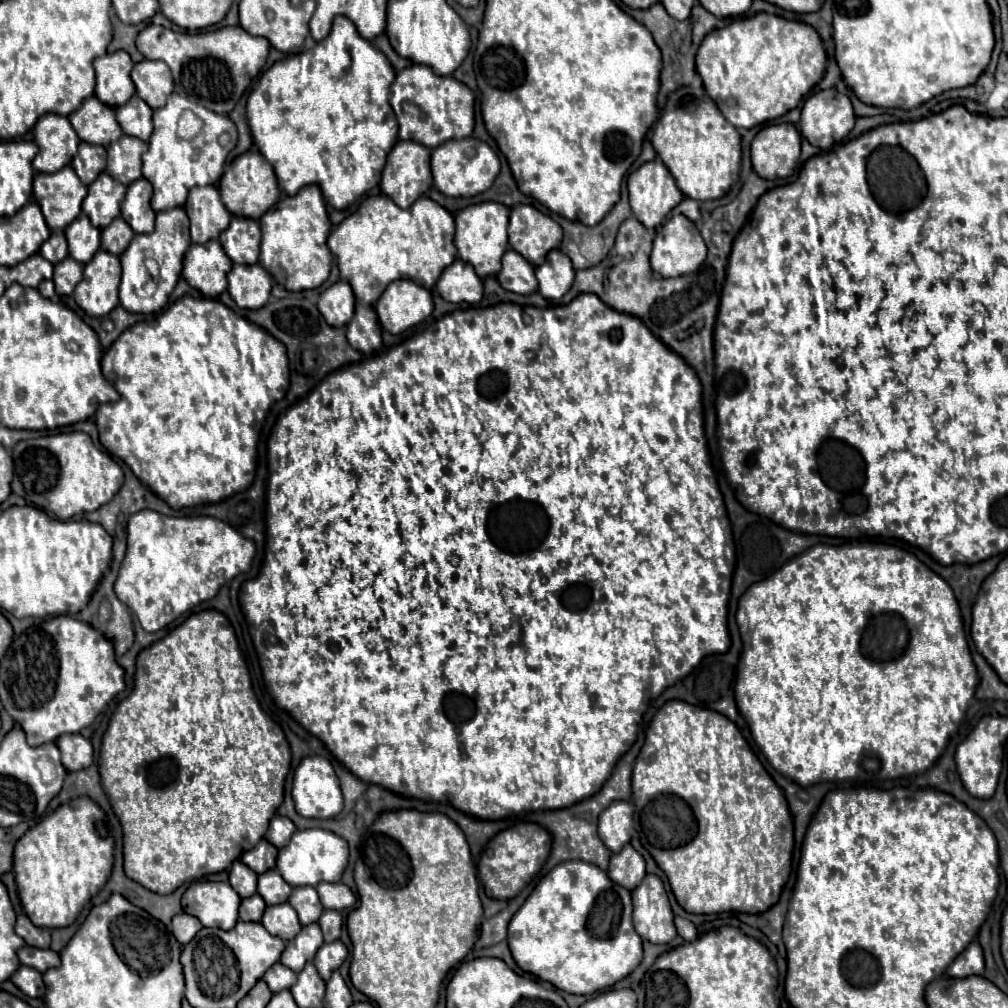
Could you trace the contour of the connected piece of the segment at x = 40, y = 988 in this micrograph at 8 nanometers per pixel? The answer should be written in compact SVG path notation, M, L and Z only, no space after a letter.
M22 965L14 975L12 975L12 983L28 997L44 997L44 981L42 981L42 973L38 973L36 969L28 969L26 965Z

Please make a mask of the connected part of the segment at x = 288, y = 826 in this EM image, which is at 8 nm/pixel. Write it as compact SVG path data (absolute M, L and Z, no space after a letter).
M276 815L270 821L270 829L266 833L266 841L272 843L276 849L282 849L288 843L288 837L292 837L294 831L296 831L296 827L292 825L292 821L288 821L288 817Z

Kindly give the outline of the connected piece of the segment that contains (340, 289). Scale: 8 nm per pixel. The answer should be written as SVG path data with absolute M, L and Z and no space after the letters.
M338 281L320 295L318 309L328 325L346 327L354 315L354 301L352 287L346 281Z

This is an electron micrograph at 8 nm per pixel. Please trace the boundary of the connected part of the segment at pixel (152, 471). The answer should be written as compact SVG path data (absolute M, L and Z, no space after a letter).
M182 297L174 305L170 305L166 311L158 313L156 317L152 317L148 321L140 321L140 323L132 325L130 329L126 329L118 337L118 341L114 341L114 345L105 351L102 358L102 373L104 373L104 377L108 377L112 381L112 385L120 393L120 399L124 399L126 405L106 403L106 405L98 407L96 425L100 431L100 443L106 447L106 451L120 457L124 463L128 463L132 473L138 475L138 479L144 485L148 485L160 499L164 499L172 509L192 507L192 505L200 505L200 503L218 503L238 491L248 489L248 485L252 485L254 473L256 473L256 465L254 465L256 441L258 441L262 421L264 421L268 409L272 407L272 403L284 399L288 385L290 385L288 357L286 357L284 345L280 345L280 341L276 341L270 333L264 333L264 329L260 329L258 325L252 325L248 319L236 315L232 309L228 309L220 301L206 299L206 297L200 297L200 299Z

